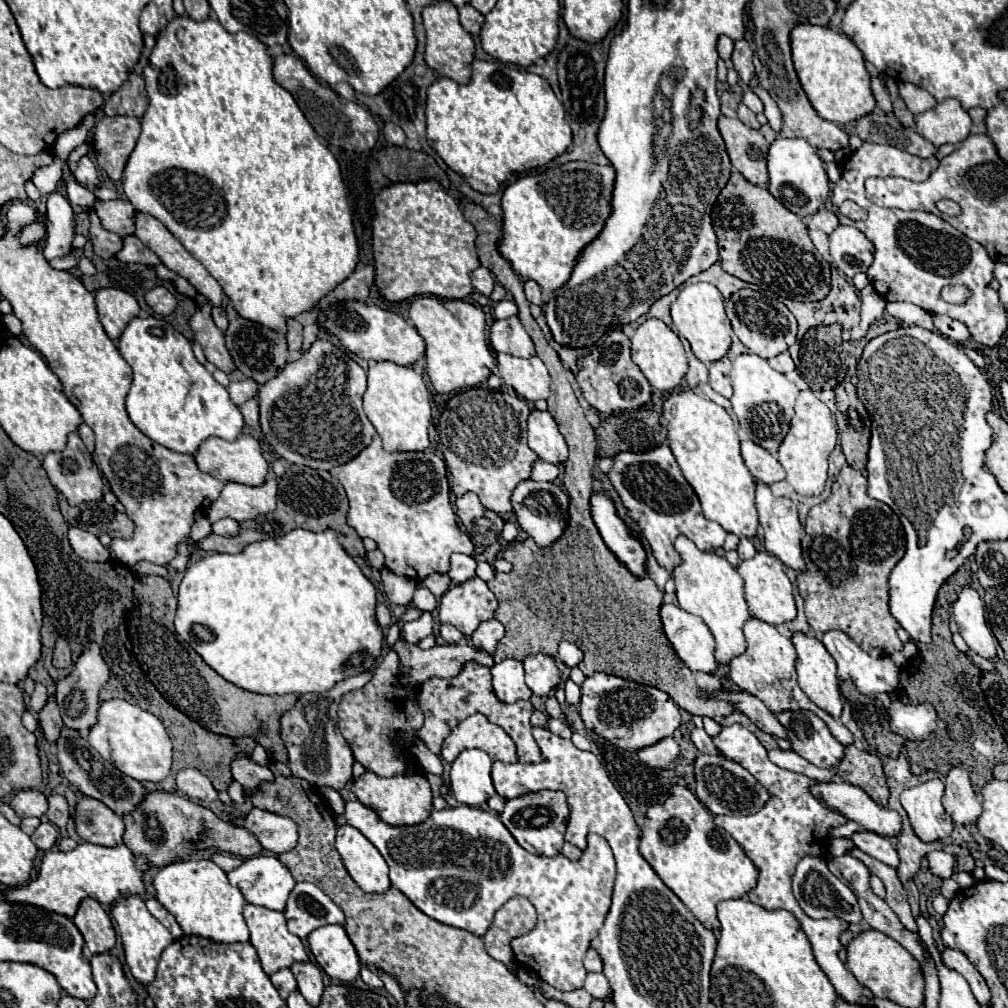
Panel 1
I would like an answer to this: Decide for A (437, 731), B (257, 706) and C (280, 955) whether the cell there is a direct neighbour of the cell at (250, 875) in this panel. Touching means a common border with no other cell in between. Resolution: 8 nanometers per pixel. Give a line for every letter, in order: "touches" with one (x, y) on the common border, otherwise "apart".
A: apart
B: apart
C: touches (265, 907)

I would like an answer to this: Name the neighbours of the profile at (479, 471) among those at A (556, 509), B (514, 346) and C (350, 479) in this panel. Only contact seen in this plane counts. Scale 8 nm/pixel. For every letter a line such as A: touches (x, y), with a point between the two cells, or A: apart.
A: touches (512, 491)
B: apart
C: touches (447, 474)

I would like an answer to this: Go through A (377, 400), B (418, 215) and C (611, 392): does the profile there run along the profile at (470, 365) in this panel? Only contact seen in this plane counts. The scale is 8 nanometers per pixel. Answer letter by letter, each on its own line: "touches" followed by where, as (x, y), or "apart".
A: touches (428, 384)
B: touches (440, 297)
C: apart

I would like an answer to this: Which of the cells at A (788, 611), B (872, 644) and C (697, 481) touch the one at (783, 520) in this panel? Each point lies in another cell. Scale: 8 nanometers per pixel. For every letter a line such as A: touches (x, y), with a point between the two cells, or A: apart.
A: touches (775, 557)
B: touches (801, 551)
C: touches (756, 507)

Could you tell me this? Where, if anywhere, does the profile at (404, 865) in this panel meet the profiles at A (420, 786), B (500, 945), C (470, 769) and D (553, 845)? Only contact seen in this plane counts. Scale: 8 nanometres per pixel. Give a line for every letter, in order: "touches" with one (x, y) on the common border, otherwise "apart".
A: touches (385, 822)
B: touches (519, 936)
C: touches (470, 805)
D: touches (521, 845)

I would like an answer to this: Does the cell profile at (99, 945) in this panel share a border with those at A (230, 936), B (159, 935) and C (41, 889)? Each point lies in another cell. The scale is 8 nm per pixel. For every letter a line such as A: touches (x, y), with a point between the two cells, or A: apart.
A: apart
B: touches (113, 922)
C: touches (84, 899)

